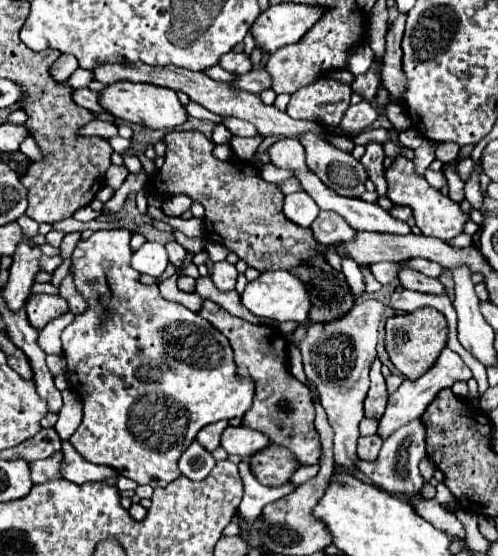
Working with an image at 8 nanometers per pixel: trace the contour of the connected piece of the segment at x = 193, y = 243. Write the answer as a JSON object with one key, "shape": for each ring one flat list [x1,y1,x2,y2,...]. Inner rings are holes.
{"shape":[[174,230,172,232,176,241,183,246,183,248,190,253,196,254,200,250,204,249,205,241,202,238,190,238,179,230]]}

